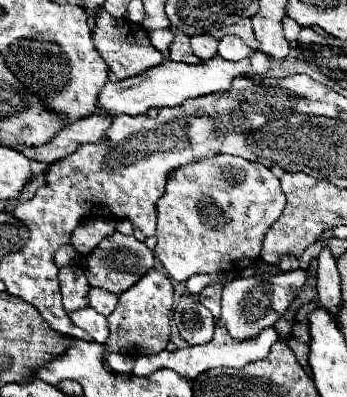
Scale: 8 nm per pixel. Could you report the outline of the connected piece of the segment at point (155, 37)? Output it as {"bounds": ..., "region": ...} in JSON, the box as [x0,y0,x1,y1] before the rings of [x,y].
{"bounds":[149,29,173,53],"region":[[[167,29],[167,31],[151,31],[151,33],[149,33],[149,39],[151,39],[151,43],[153,43],[159,51],[163,51],[163,53],[167,53],[167,49],[169,49],[169,45],[171,45],[171,41],[173,41],[169,29]]]}

